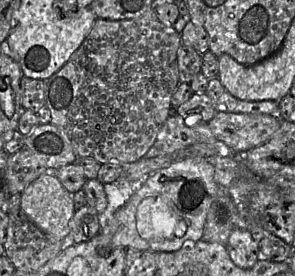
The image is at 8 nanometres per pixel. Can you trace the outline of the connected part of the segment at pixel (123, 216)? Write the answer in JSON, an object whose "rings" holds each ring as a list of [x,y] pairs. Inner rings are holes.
{"rings":[[[189,157],[151,174],[115,212],[118,229],[112,238],[111,249],[172,252],[181,249],[186,241],[201,240],[208,210],[221,189],[214,173],[214,166],[206,158]]]}

